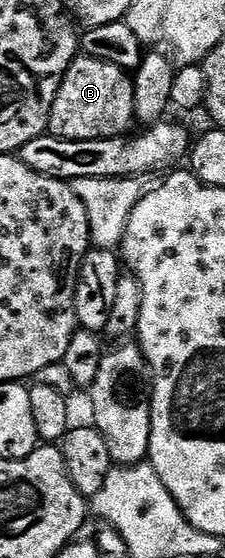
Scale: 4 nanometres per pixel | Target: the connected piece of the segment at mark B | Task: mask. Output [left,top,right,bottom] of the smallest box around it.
[48,55,134,141]

